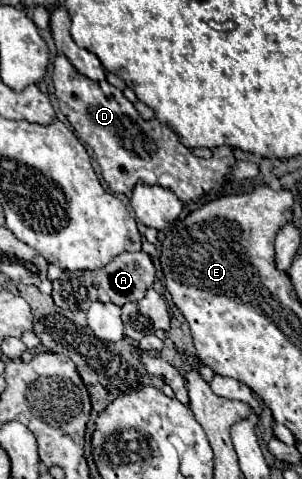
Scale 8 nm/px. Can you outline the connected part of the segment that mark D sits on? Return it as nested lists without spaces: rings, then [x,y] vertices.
[[[57,55],[53,65],[53,83],[59,109],[73,125],[77,137],[93,149],[103,179],[113,193],[131,195],[137,183],[159,183],[163,189],[173,191],[181,201],[191,201],[223,185],[225,173],[235,165],[231,147],[213,148],[211,158],[199,159],[185,145],[181,145],[173,129],[161,127],[155,119],[141,119],[135,107],[113,85],[87,79],[63,55]]]

